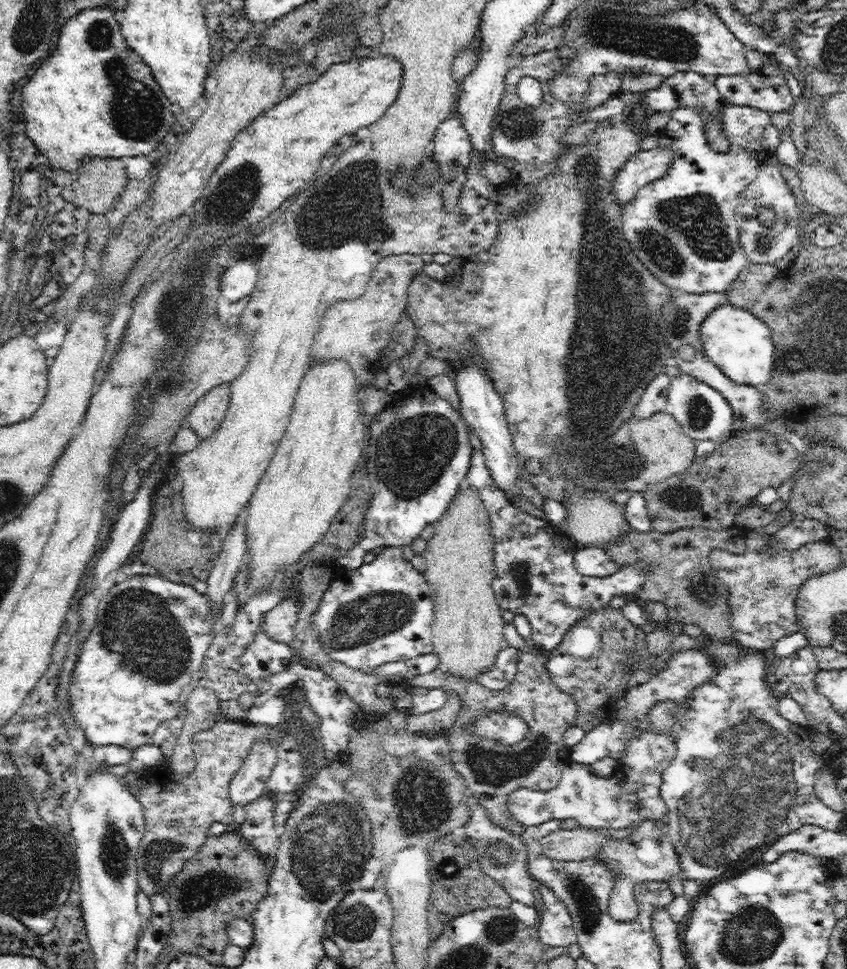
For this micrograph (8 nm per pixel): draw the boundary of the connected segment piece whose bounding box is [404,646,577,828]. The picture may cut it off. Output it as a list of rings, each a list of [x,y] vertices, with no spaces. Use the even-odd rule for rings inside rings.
[[[535,646],[529,653],[518,650],[516,676],[504,690],[490,690],[479,682],[448,676],[440,667],[404,681],[408,688],[441,688],[458,694],[462,707],[453,727],[444,732],[452,765],[462,776],[468,795],[487,810],[492,822],[502,828],[510,826],[513,820],[507,809],[508,796],[512,792],[524,787],[536,791],[553,790],[560,783],[563,768],[570,761],[564,732],[576,724],[576,701],[570,693],[564,693],[552,682],[546,663],[547,654]],[[492,711],[506,711],[520,717],[528,726],[528,734],[516,744],[500,744],[471,734],[469,726],[484,713]]]

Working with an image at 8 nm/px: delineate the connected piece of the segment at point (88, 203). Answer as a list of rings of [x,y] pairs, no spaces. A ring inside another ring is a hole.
[[[92,157],[90,160],[81,161],[83,163],[72,172],[49,166],[50,182],[60,188],[61,195],[69,205],[85,208],[90,214],[99,215],[108,212],[114,206],[116,199],[124,192],[128,182],[126,167],[122,159]]]

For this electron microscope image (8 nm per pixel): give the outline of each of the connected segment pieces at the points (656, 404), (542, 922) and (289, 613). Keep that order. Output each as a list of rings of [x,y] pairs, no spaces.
[[[665,373],[656,376],[642,393],[641,400],[634,409],[633,416],[638,420],[650,418],[657,412],[667,411],[668,386],[672,378]]]
[[[537,884],[543,898],[544,912],[539,915],[539,939],[545,946],[563,946],[577,942],[577,933],[573,926],[569,910],[548,887]]]
[[[291,594],[264,614],[261,629],[269,640],[293,643],[300,604],[301,599],[296,594]]]

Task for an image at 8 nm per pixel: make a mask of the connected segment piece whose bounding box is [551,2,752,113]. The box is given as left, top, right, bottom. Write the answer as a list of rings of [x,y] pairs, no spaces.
[[[695,2],[686,7],[680,6],[677,11],[670,11],[664,16],[632,12],[631,7],[623,10],[624,12],[620,12],[620,8],[606,8],[605,5],[596,6],[596,4],[589,6],[586,3],[577,10],[577,15],[564,29],[563,45],[573,48],[576,56],[570,58],[571,61],[565,73],[560,73],[551,80],[551,94],[568,106],[576,106],[578,113],[586,107],[590,78],[606,72],[625,74],[631,70],[636,75],[660,74],[660,76],[669,77],[676,72],[693,70],[707,78],[713,78],[717,75],[734,76],[752,71],[746,63],[748,48],[734,36],[734,33],[718,17],[718,13],[702,2]]]

